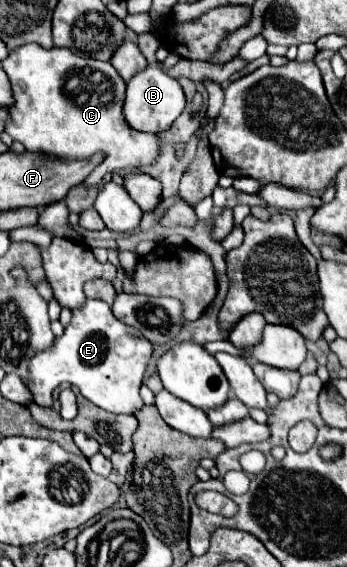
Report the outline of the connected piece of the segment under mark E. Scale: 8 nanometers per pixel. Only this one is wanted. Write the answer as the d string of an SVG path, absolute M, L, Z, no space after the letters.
M86 300L82 308L72 312L72 320L62 338L56 338L50 350L44 350L30 360L30 390L36 404L50 406L52 390L62 382L70 382L80 388L84 398L102 410L134 416L134 410L144 406L140 386L150 358L152 344L136 328L122 324L106 302Z

